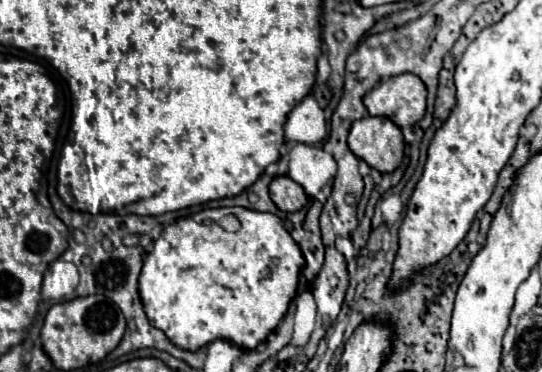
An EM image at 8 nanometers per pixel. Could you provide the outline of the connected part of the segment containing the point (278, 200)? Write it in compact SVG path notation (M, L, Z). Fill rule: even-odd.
M277 176L271 186L271 200L283 212L297 212L307 204L307 194L289 176Z

